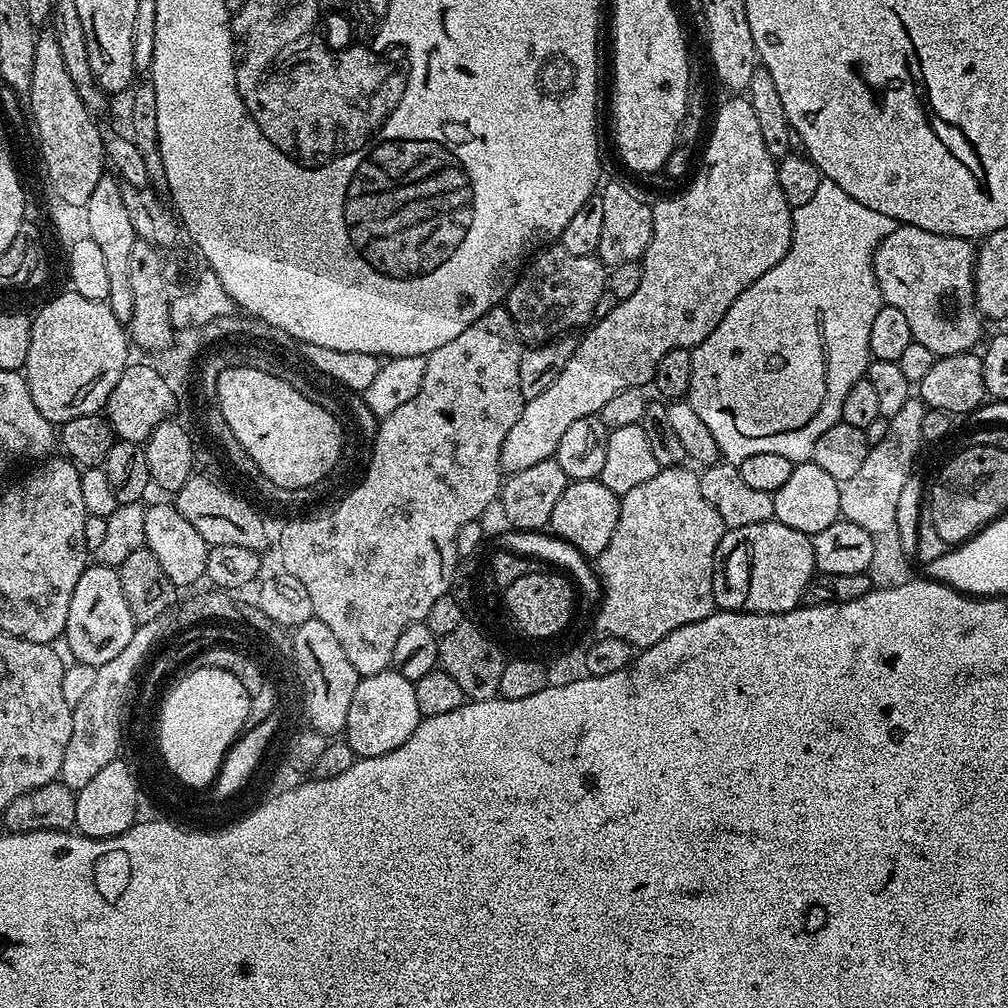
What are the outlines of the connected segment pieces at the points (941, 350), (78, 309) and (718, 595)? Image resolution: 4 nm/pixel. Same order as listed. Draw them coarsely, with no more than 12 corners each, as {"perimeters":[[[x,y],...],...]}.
{"perimeters":[[[893,227],[872,255],[884,304],[936,357],[973,351],[977,245]],[[105,301],[31,317],[22,369],[53,426],[97,415],[130,363]],[[775,518],[729,528],[714,554],[726,612],[801,607],[812,536]]]}

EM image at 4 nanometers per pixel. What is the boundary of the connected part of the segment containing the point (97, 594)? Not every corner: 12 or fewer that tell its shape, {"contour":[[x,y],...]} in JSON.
{"contour":[[85,568],[64,636],[71,659],[122,654],[137,626],[119,571]]}

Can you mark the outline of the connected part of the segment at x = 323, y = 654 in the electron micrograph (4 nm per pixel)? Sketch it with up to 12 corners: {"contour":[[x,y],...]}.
{"contour":[[326,622],[291,633],[307,723],[343,733],[361,676]]}

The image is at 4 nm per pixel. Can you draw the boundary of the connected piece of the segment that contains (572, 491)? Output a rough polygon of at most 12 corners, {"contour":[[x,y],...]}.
{"contour":[[574,480],[548,519],[551,535],[595,558],[610,546],[620,497]]}

